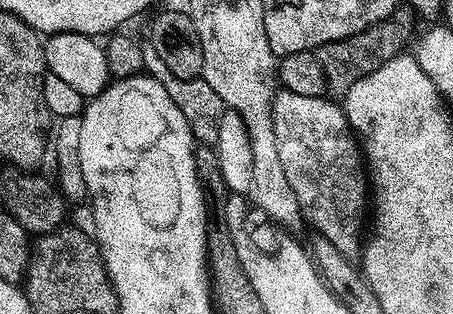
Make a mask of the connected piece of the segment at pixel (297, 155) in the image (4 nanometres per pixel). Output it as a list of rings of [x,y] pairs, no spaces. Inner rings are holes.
[[[287,91],[275,95],[272,100],[272,115],[276,150],[280,150],[280,166],[284,166],[284,178],[288,178],[288,186],[292,186],[296,202],[300,202],[302,215],[309,227],[311,224],[317,235],[328,238],[328,242],[332,242],[340,254],[354,258],[359,255],[364,243],[362,219],[365,216],[367,219],[368,216],[368,180],[364,175],[364,156],[356,143],[355,133],[346,119],[345,111],[328,101],[321,96],[293,96]]]

